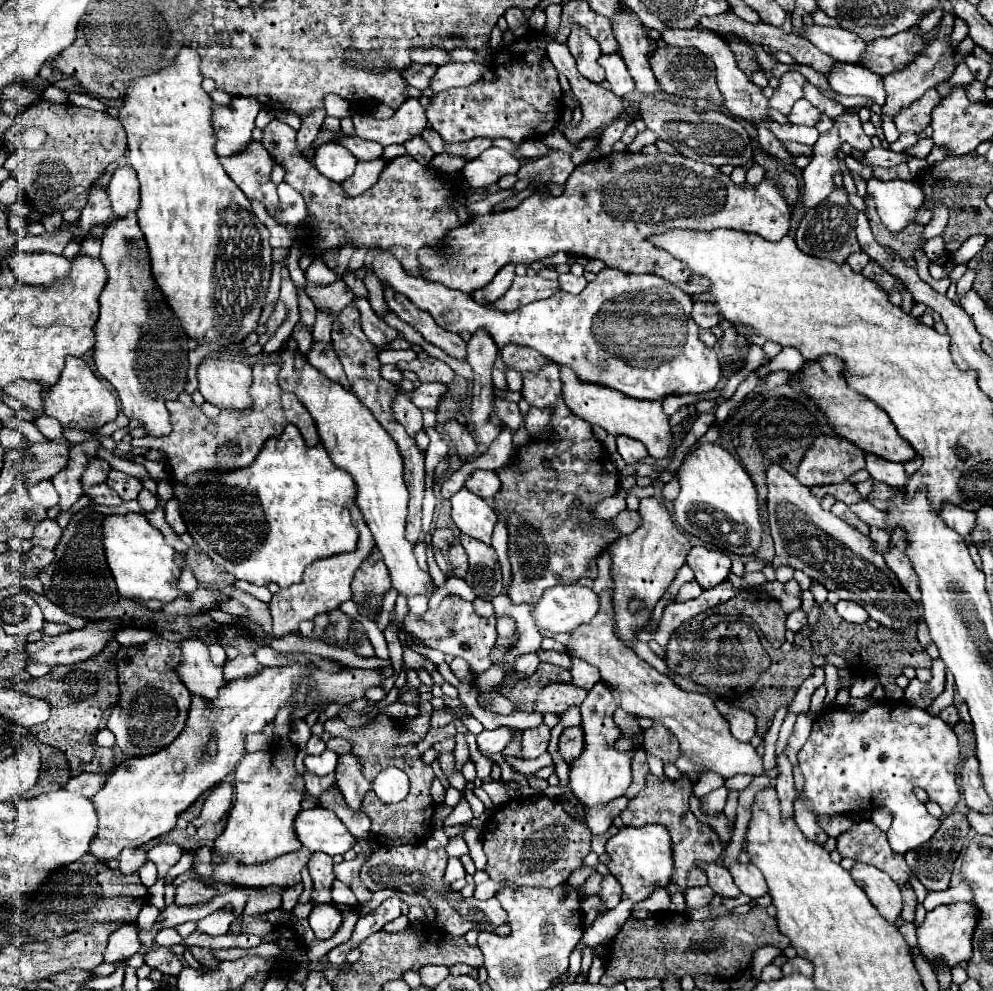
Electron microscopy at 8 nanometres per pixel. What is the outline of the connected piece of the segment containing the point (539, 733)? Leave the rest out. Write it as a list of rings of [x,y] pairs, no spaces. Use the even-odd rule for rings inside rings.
[[[545,724],[523,730],[521,754],[523,754],[523,758],[537,758],[543,752],[547,752],[547,744],[549,744],[549,728]]]

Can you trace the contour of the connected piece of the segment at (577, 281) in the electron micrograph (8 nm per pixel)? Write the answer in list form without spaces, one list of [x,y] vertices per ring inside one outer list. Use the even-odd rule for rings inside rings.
[[[569,272],[569,274],[561,274],[557,282],[559,282],[559,288],[561,288],[561,290],[571,292],[571,294],[579,294],[579,292],[587,286],[587,280],[585,280],[583,276],[577,278],[577,276],[573,276],[571,272]]]

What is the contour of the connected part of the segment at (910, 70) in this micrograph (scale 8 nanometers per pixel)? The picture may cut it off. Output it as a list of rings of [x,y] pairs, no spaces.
[[[945,12],[939,24],[939,36],[935,40],[929,42],[929,46],[923,50],[921,56],[917,56],[909,66],[905,66],[903,70],[897,70],[889,76],[885,76],[885,90],[887,90],[887,102],[881,108],[883,116],[897,116],[897,110],[903,110],[905,106],[911,106],[913,100],[921,98],[929,88],[935,88],[937,84],[945,82],[953,70],[955,70],[955,62],[953,62],[953,50],[947,46],[949,44],[949,34],[953,28],[953,20],[955,16],[951,12]]]

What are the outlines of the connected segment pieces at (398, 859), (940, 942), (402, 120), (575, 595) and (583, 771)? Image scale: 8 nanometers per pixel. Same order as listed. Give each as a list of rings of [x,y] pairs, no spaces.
[[[423,844],[419,846],[397,846],[397,848],[379,848],[373,852],[363,868],[361,868],[361,882],[371,890],[383,890],[383,888],[393,888],[401,890],[405,894],[409,892],[423,892],[431,906],[437,910],[437,926],[453,936],[463,936],[469,930],[487,930],[493,932],[493,928],[507,924],[507,913],[498,899],[494,896],[479,904],[475,898],[461,898],[459,892],[453,892],[449,884],[443,884],[443,874],[445,865],[448,863],[448,855],[445,849],[427,850]]]
[[[957,902],[937,906],[935,910],[927,912],[921,926],[917,926],[917,950],[931,962],[933,968],[937,968],[937,962],[943,962],[945,966],[953,968],[963,960],[971,958],[971,936],[975,922],[977,922],[977,910],[973,908],[973,904]]]
[[[409,98],[391,118],[377,120],[371,116],[353,116],[355,134],[365,140],[379,142],[381,146],[403,144],[415,136],[421,136],[429,126],[425,118],[425,108],[419,104],[419,98]]]
[[[557,584],[533,604],[531,616],[535,626],[553,634],[573,632],[579,624],[587,624],[599,608],[599,596],[579,584]]]
[[[597,682],[585,702],[581,704],[581,716],[583,716],[583,732],[585,732],[585,750],[583,754],[573,760],[571,764],[571,790],[575,794],[575,798],[585,806],[585,808],[593,808],[593,806],[601,806],[601,804],[609,804],[615,798],[623,796],[625,790],[631,784],[631,760],[627,754],[617,754],[613,744],[615,740],[621,736],[619,728],[613,722],[613,712],[615,712],[617,704],[611,696],[611,692],[607,690],[607,686],[603,682]]]

